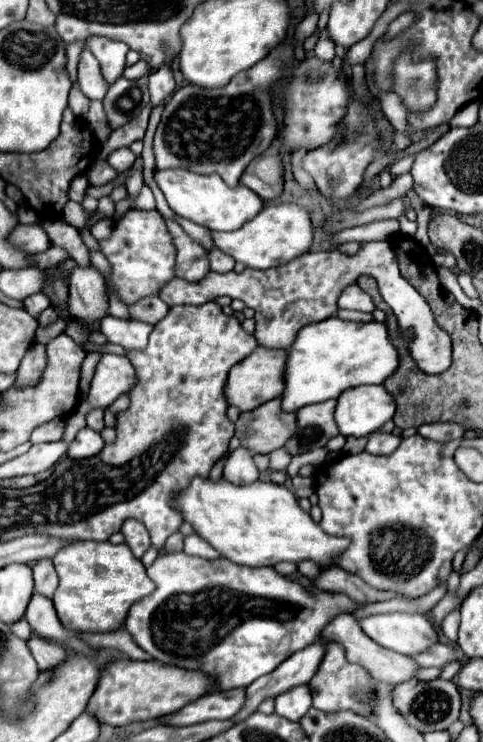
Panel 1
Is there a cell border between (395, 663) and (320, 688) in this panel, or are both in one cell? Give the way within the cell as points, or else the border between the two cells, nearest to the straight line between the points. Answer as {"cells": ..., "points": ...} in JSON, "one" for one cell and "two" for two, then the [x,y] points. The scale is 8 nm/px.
{"cells":"two","points":[[328,642],[340,644],[340,647],[345,649],[346,659],[350,663],[362,666],[378,685]]}

